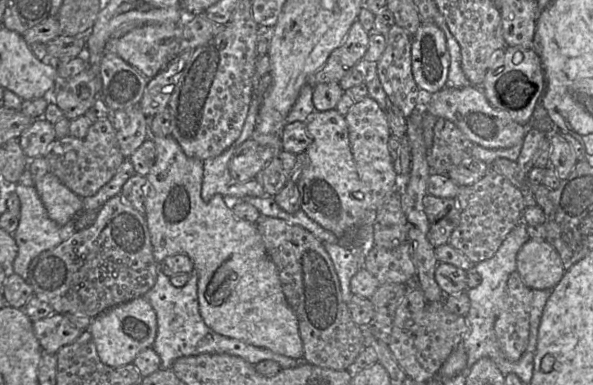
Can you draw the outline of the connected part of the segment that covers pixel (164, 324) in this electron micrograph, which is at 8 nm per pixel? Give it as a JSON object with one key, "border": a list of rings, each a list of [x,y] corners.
{"border":[[[159,270],[154,286],[142,297],[149,302],[157,318],[157,333],[151,348],[161,360],[161,369],[171,369],[174,361],[180,357],[197,356],[200,354],[228,354],[240,357],[256,365],[263,360],[273,360],[281,369],[296,367],[300,361],[273,353],[243,341],[228,338],[215,333],[203,321],[198,303],[198,275],[190,274],[189,281],[183,287],[174,287],[170,278]]]}

